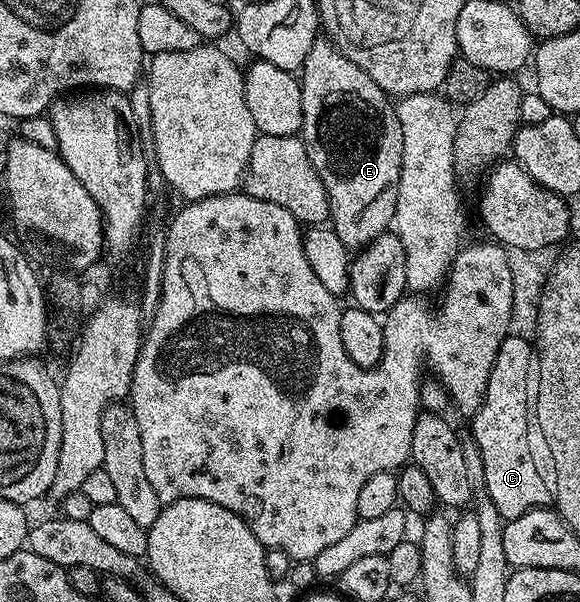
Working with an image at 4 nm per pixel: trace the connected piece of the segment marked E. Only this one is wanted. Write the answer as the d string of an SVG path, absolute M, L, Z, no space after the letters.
M324 36L313 42L301 69L300 83L304 114L300 135L311 164L323 180L331 228L350 251L364 249L388 231L396 210L403 152L403 132L396 107L385 90L379 88L353 61L347 60Z

